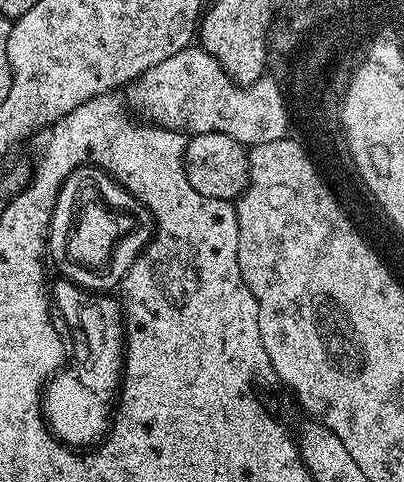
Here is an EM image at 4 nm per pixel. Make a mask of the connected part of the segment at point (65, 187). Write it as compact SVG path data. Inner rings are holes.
M79 165L77 169L73 169L62 184L54 206L50 223L54 229L52 245L138 245L145 249L142 237L152 236L152 218L148 210L140 213L140 217L126 217L124 213L114 211L108 203L130 209L141 207L140 202L122 184L97 165ZM96 181L100 187L94 185ZM90 216L94 216L94 221L98 224L95 229L83 223ZM72 219L76 219L76 225L72 225Z

